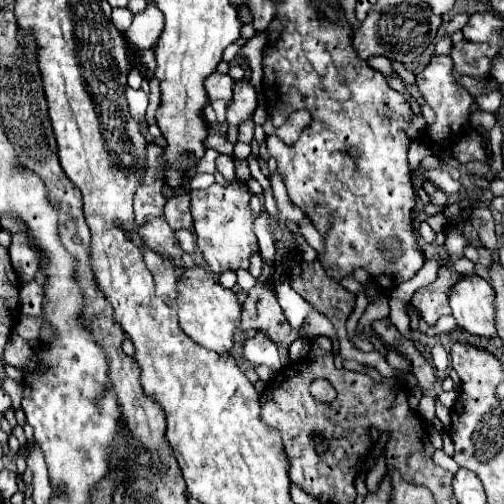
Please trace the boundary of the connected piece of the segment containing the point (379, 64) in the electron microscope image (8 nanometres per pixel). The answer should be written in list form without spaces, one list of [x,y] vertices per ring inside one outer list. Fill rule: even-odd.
[[[370,57],[368,60],[368,64],[372,69],[376,69],[376,71],[380,71],[382,75],[386,75],[386,77],[398,77],[394,71],[392,71],[392,65],[390,65],[390,61],[388,59],[384,59],[384,57]]]

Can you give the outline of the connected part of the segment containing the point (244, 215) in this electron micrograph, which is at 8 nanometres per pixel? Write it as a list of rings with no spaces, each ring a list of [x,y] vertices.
[[[232,179],[226,185],[210,185],[208,189],[192,191],[190,211],[194,217],[194,233],[196,245],[200,247],[204,259],[208,261],[210,269],[216,273],[228,269],[248,269],[248,261],[252,255],[260,251],[258,239],[252,231],[254,227],[254,213],[250,209],[250,191],[246,181]]]

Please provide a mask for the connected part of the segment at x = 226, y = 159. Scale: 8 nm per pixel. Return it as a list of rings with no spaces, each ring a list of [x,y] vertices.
[[[218,155],[216,169],[224,175],[224,179],[232,179],[234,177],[234,159],[232,159],[232,155]]]

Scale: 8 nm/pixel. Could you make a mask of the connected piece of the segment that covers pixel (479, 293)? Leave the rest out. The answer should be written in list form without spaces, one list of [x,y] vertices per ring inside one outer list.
[[[478,275],[462,277],[450,291],[450,307],[456,323],[472,335],[496,337],[494,289]]]

